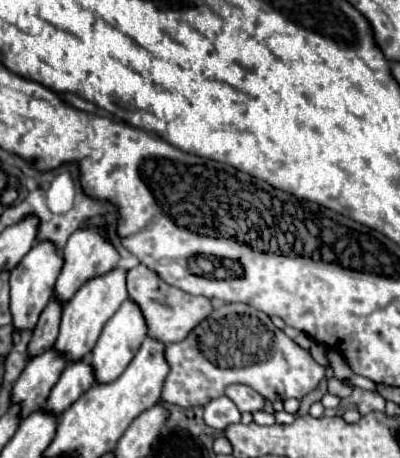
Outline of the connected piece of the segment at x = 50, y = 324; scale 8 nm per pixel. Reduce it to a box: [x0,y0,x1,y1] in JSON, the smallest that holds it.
[27,301,61,359]

